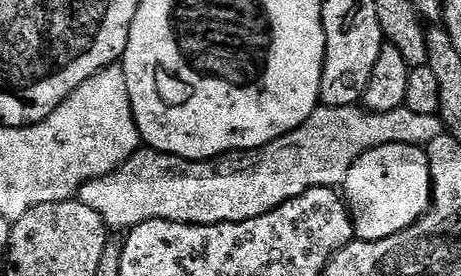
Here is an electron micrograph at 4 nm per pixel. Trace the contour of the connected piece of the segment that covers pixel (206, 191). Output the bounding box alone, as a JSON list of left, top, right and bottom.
[79,105,442,229]

